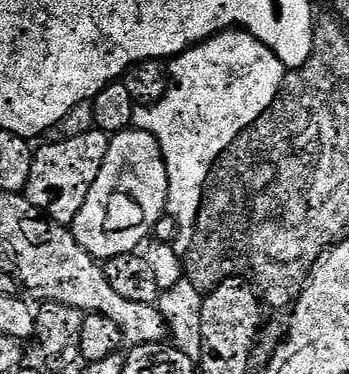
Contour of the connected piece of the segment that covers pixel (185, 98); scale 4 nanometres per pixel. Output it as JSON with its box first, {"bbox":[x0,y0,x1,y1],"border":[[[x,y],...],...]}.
{"bbox":[133,27,284,219],"border":[[[232,27],[230,29],[223,30],[222,33],[217,33],[213,37],[208,37],[206,41],[200,41],[199,44],[191,46],[190,49],[180,53],[179,56],[170,58],[169,64],[166,66],[165,73],[169,78],[169,84],[164,88],[158,101],[154,102],[150,107],[139,107],[134,110],[133,113],[133,125],[134,128],[140,129],[141,132],[147,133],[153,138],[156,144],[159,146],[159,156],[163,158],[163,164],[165,166],[165,209],[168,214],[172,213],[175,219],[186,219],[190,215],[195,213],[197,203],[200,201],[201,193],[204,190],[204,184],[208,182],[209,172],[211,164],[215,158],[223,152],[224,149],[230,145],[231,140],[238,137],[243,130],[251,126],[257,118],[262,115],[263,112],[270,107],[272,101],[275,99],[275,93],[280,89],[280,85],[283,81],[284,70],[279,67],[273,66],[273,58],[270,53],[267,52],[265,46],[261,44],[251,33],[245,33],[238,28]]]}

